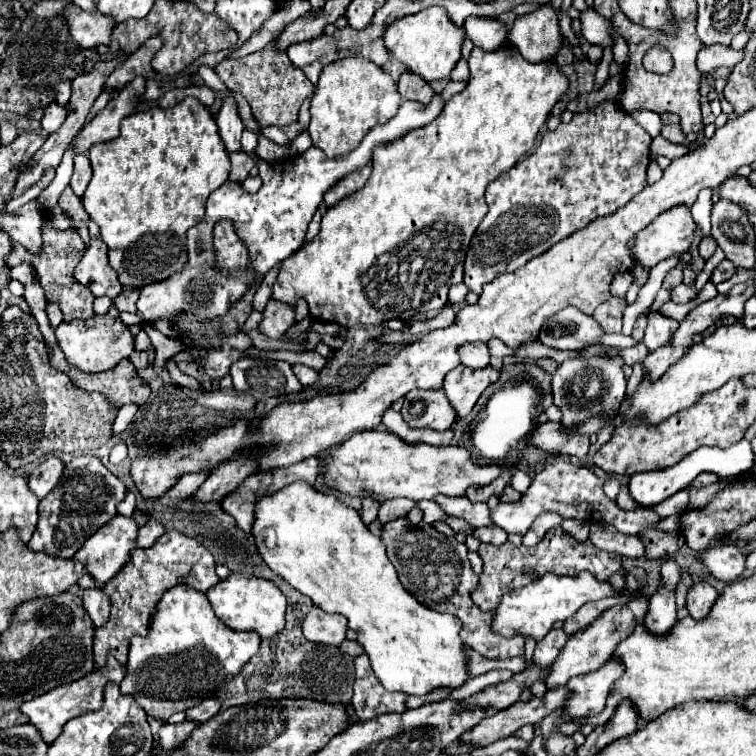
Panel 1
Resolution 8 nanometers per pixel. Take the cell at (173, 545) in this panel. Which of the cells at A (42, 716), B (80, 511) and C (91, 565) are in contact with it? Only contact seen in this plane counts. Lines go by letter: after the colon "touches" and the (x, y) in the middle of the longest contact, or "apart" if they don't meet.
A: touches (116, 658)
B: apart
C: touches (121, 568)

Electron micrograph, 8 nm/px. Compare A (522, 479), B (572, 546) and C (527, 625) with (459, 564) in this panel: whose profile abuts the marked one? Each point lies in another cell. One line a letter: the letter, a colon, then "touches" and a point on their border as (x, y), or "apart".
A: apart
B: touches (475, 602)
C: touches (500, 633)

